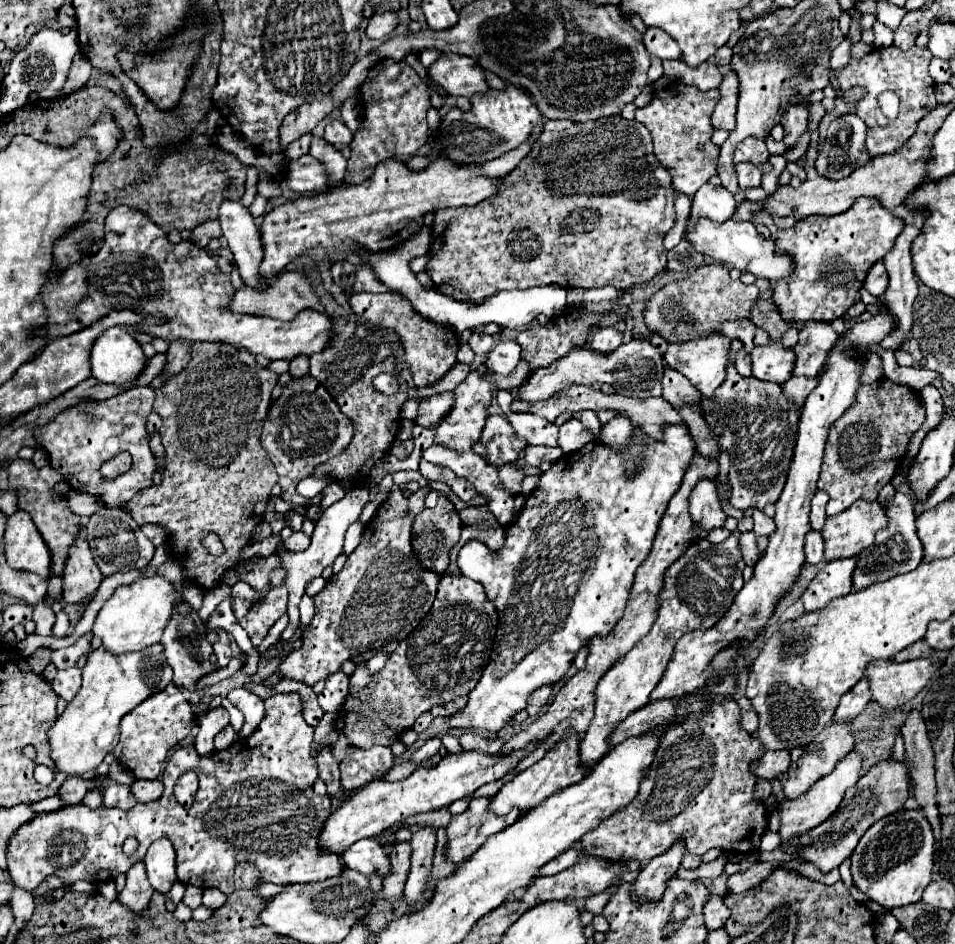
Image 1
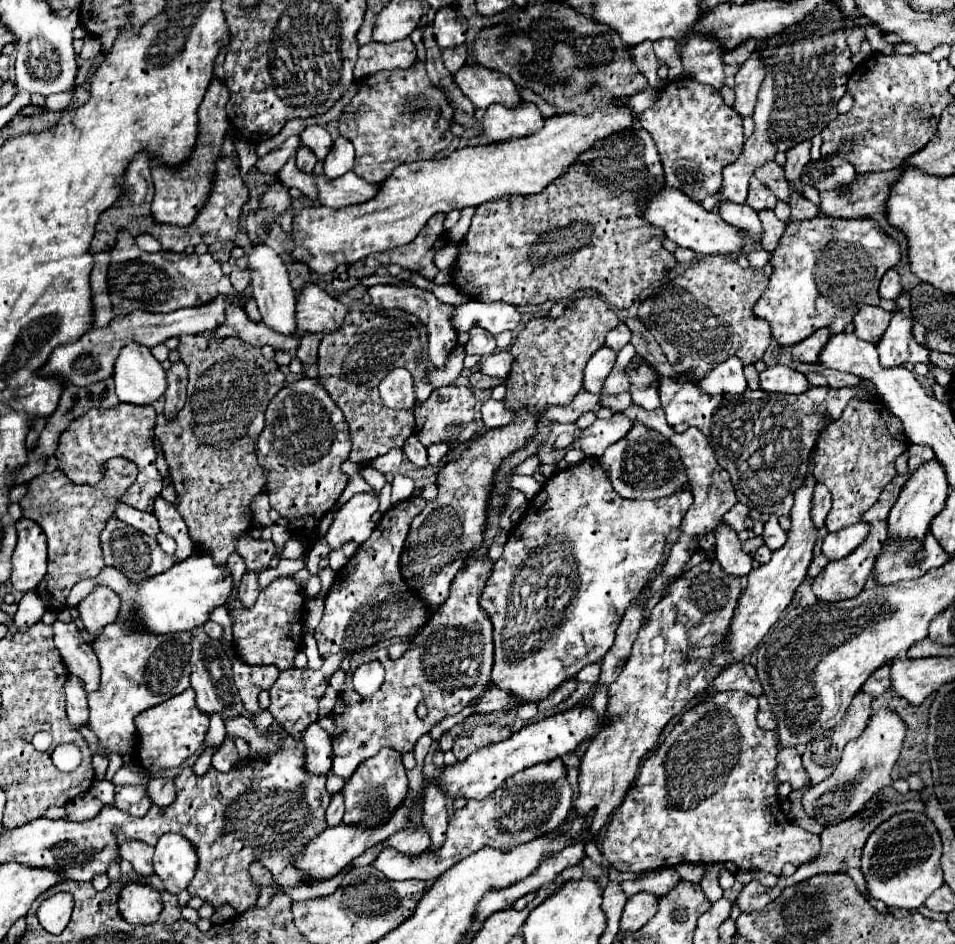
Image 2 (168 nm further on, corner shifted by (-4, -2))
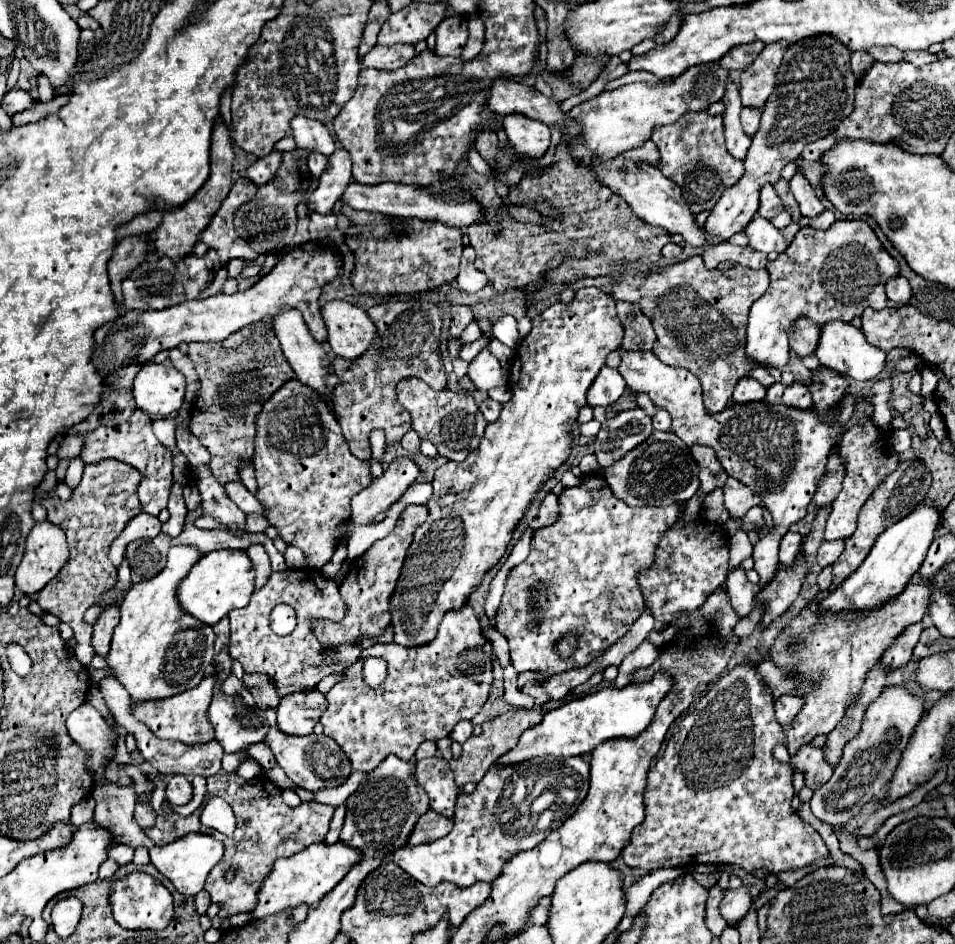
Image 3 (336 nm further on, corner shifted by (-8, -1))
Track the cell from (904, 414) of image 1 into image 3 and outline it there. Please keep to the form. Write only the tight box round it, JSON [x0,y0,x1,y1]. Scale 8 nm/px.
[824,420,898,540]

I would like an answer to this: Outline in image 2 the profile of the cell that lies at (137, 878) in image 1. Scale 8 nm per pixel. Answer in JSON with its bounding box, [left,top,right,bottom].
[120,837,154,877]

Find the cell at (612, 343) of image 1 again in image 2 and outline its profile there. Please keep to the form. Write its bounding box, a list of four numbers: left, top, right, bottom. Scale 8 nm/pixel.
[584,347,616,393]

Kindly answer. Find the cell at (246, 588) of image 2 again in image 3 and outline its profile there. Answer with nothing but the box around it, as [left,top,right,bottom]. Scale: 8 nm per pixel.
[246,544,270,588]

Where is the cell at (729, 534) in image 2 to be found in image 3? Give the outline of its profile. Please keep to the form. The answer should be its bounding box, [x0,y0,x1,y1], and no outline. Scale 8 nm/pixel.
[726,566,756,618]

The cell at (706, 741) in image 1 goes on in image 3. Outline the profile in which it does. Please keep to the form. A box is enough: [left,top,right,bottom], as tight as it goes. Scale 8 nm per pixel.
[622,662,828,874]

